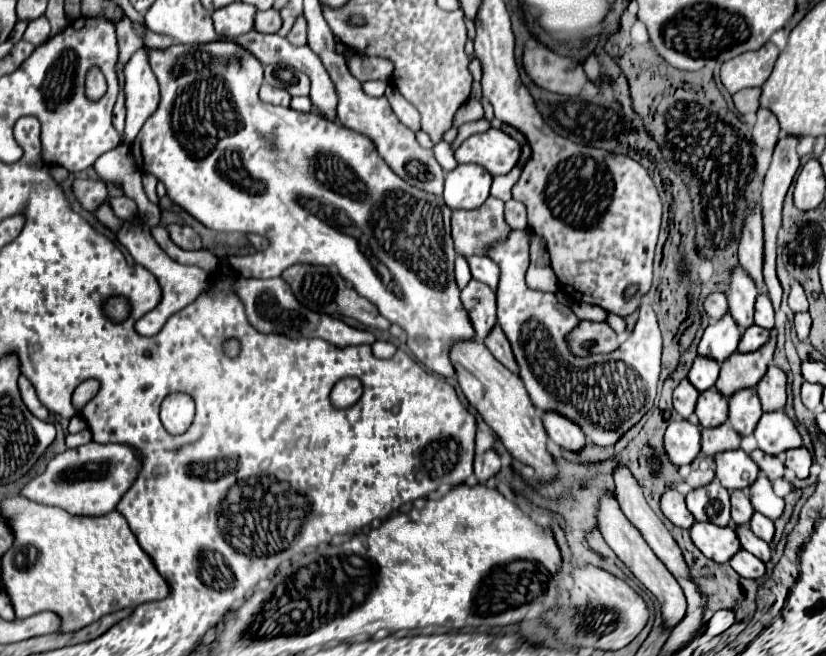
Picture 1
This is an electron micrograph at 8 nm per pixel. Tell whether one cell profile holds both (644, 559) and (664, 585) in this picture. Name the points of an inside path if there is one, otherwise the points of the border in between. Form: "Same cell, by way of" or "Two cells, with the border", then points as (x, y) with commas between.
Same cell, by way of (657, 570)

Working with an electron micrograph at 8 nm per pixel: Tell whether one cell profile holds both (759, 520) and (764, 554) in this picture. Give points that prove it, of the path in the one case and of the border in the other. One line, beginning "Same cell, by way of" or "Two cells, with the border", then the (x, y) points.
Two cells, with the border (749, 524), (754, 535), (757, 535), (769, 544)

